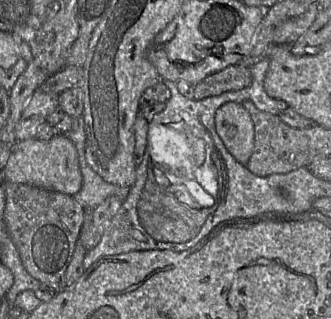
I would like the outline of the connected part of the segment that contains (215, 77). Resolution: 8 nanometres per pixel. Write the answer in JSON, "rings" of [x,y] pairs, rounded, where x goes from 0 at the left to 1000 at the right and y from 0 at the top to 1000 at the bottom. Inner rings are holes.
{"rings":[[[722,197],[695,204],[589,263],[586,310],[607,313],[677,288],[716,285],[752,270],[758,257],[752,210]]]}

